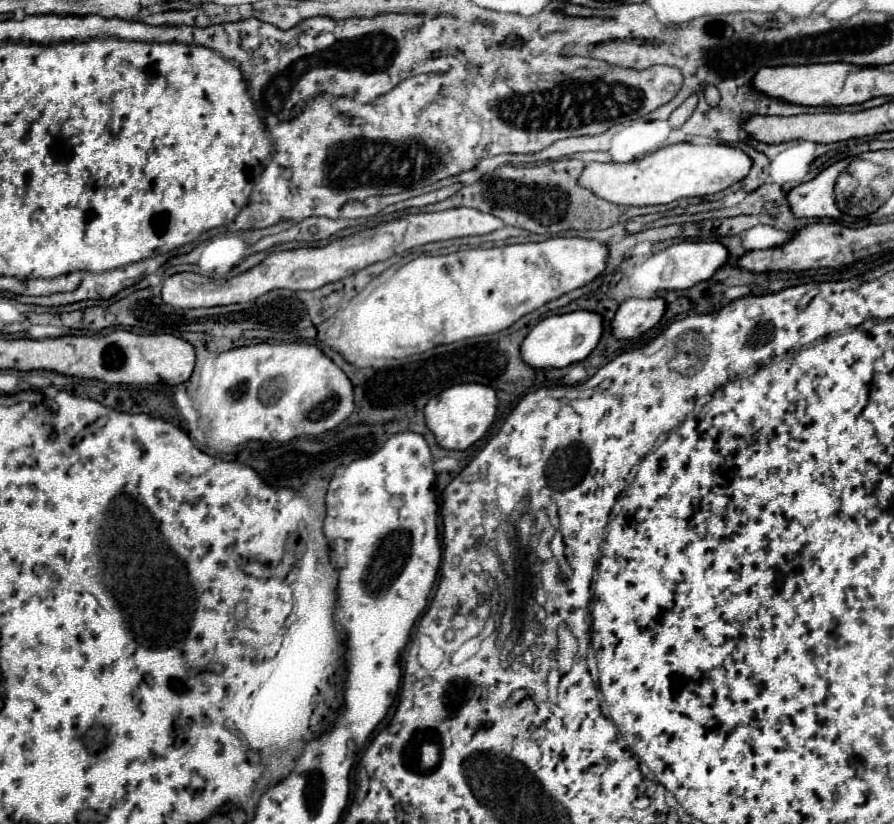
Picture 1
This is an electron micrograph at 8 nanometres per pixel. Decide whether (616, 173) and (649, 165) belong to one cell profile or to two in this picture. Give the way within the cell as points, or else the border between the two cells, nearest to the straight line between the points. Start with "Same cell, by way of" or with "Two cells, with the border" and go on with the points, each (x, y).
Same cell, by way of (634, 185)

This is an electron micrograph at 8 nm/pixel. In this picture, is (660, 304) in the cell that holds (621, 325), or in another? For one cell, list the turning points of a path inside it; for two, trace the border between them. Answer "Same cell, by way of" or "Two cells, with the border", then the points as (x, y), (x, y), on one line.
Same cell, by way of (644, 309)

